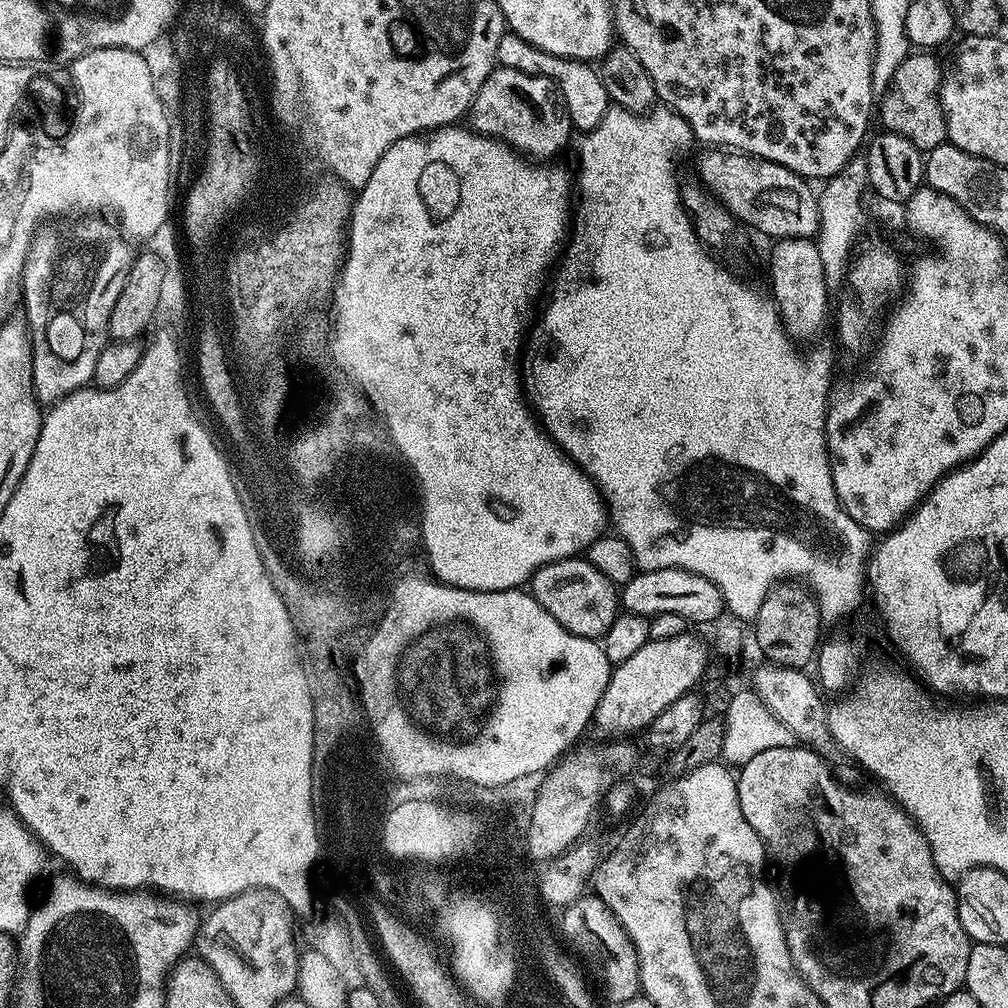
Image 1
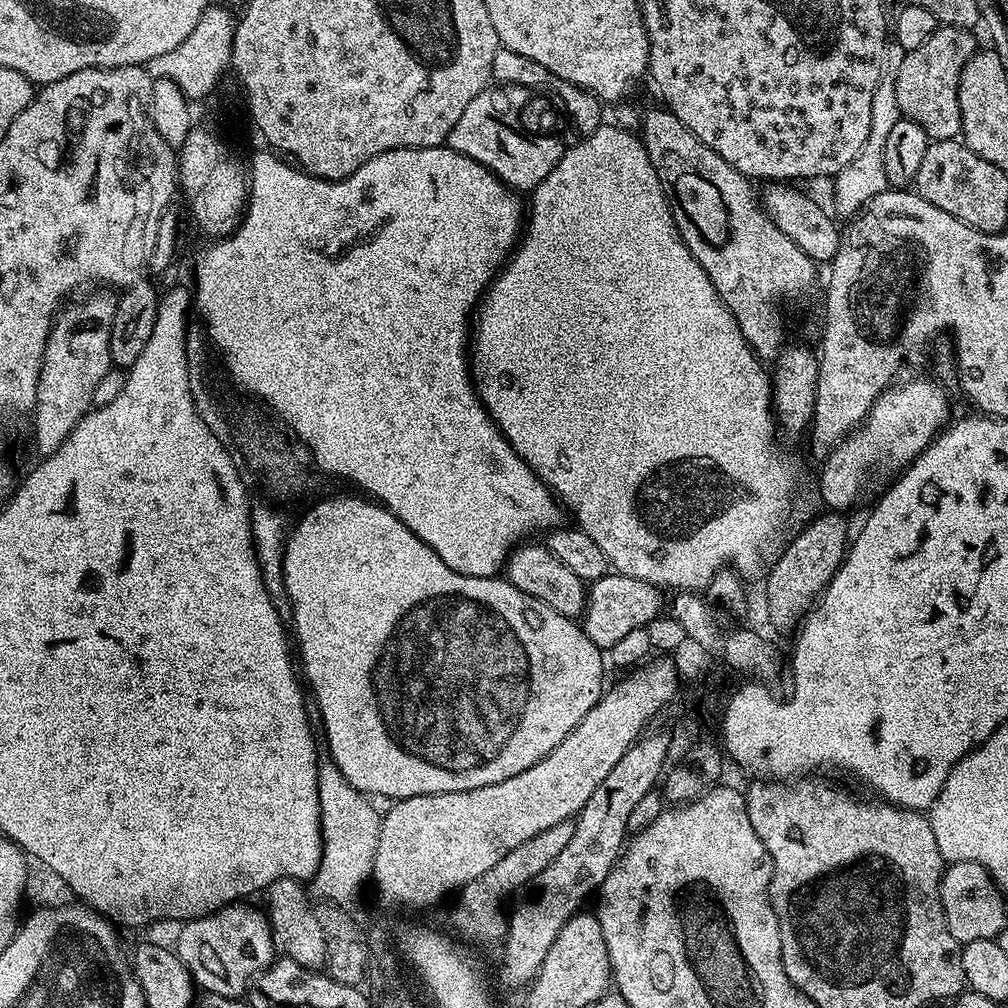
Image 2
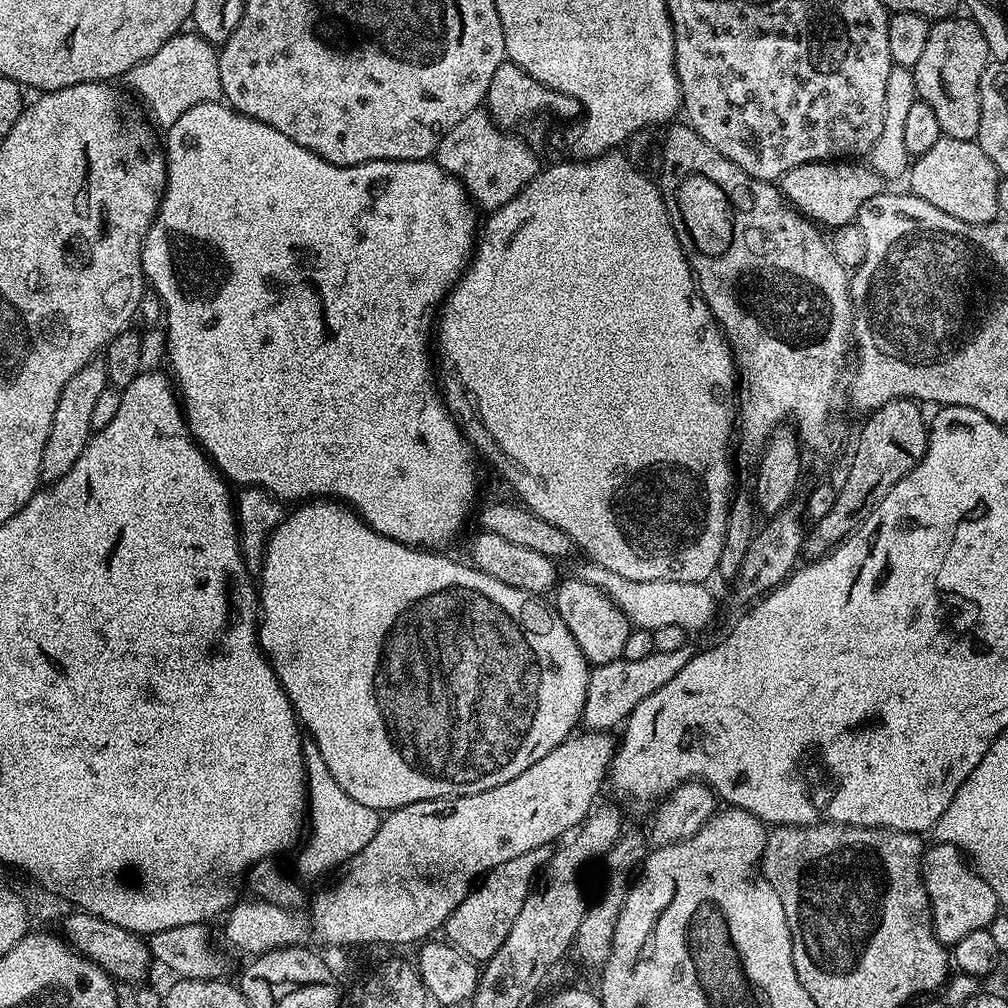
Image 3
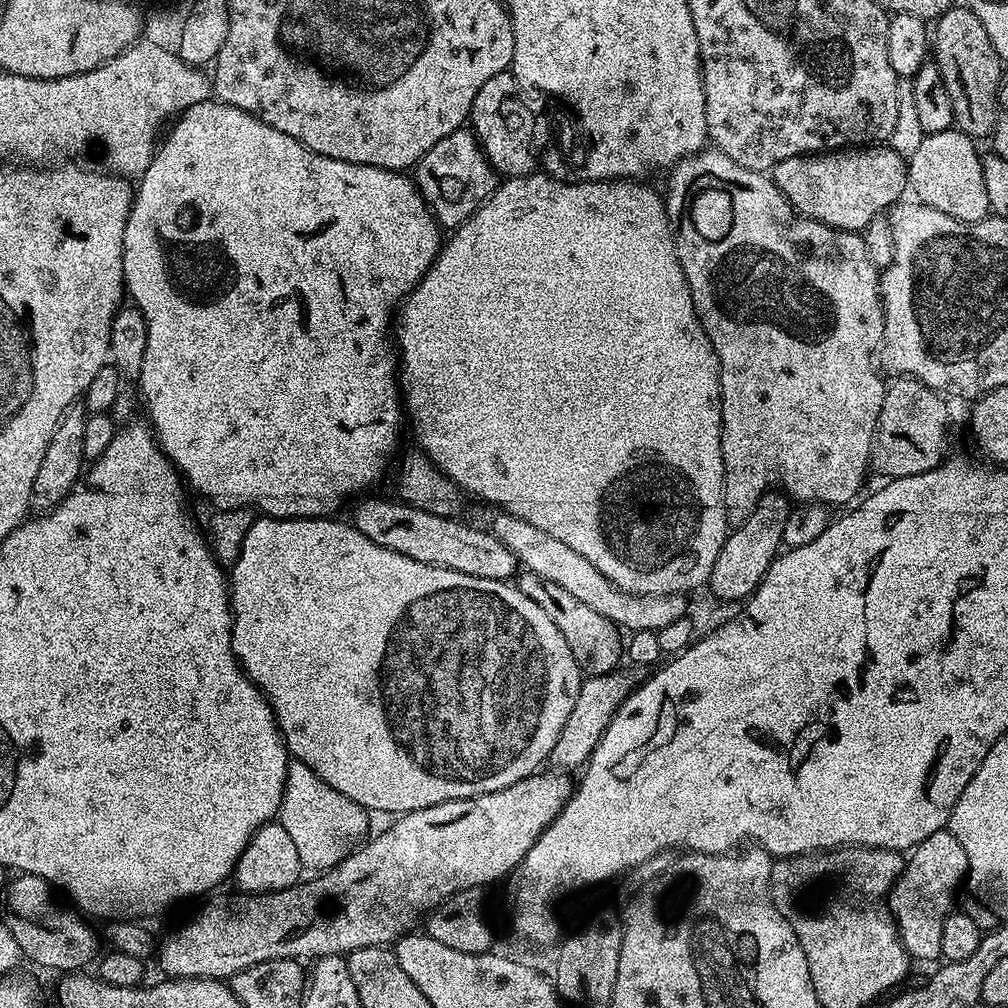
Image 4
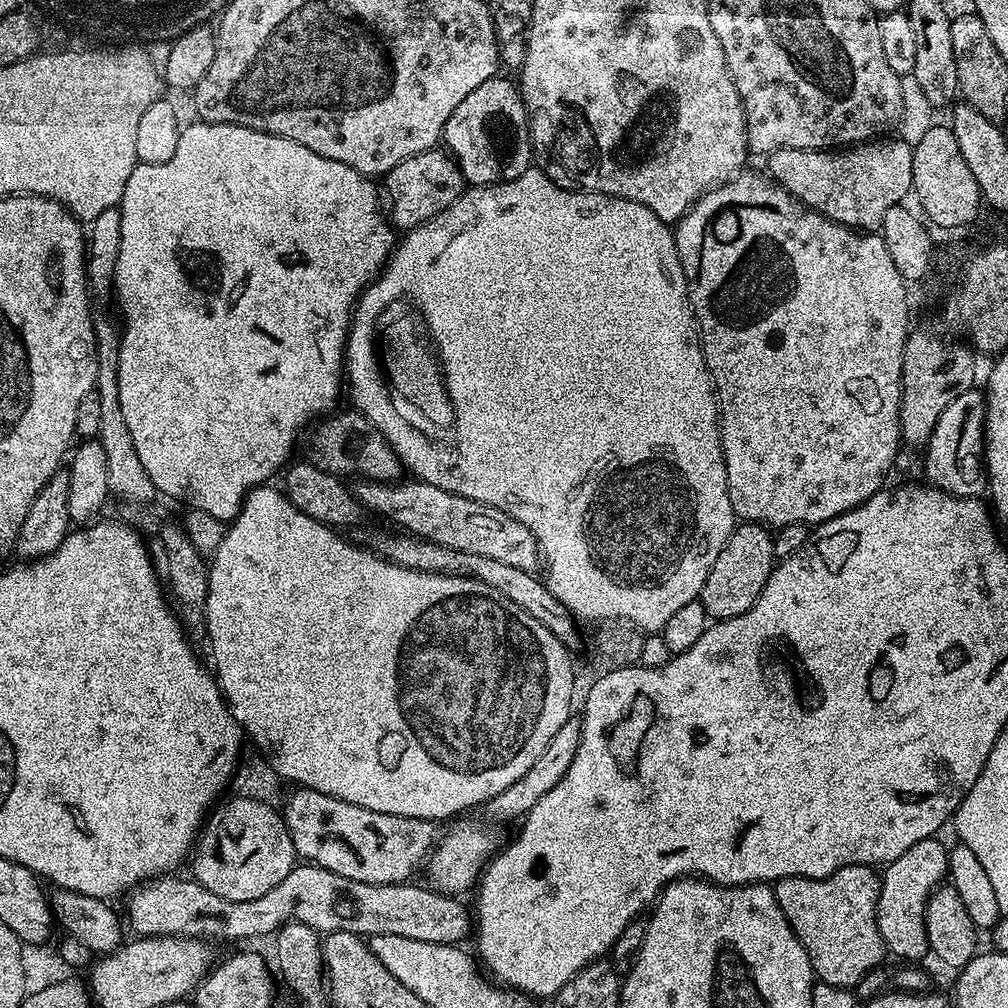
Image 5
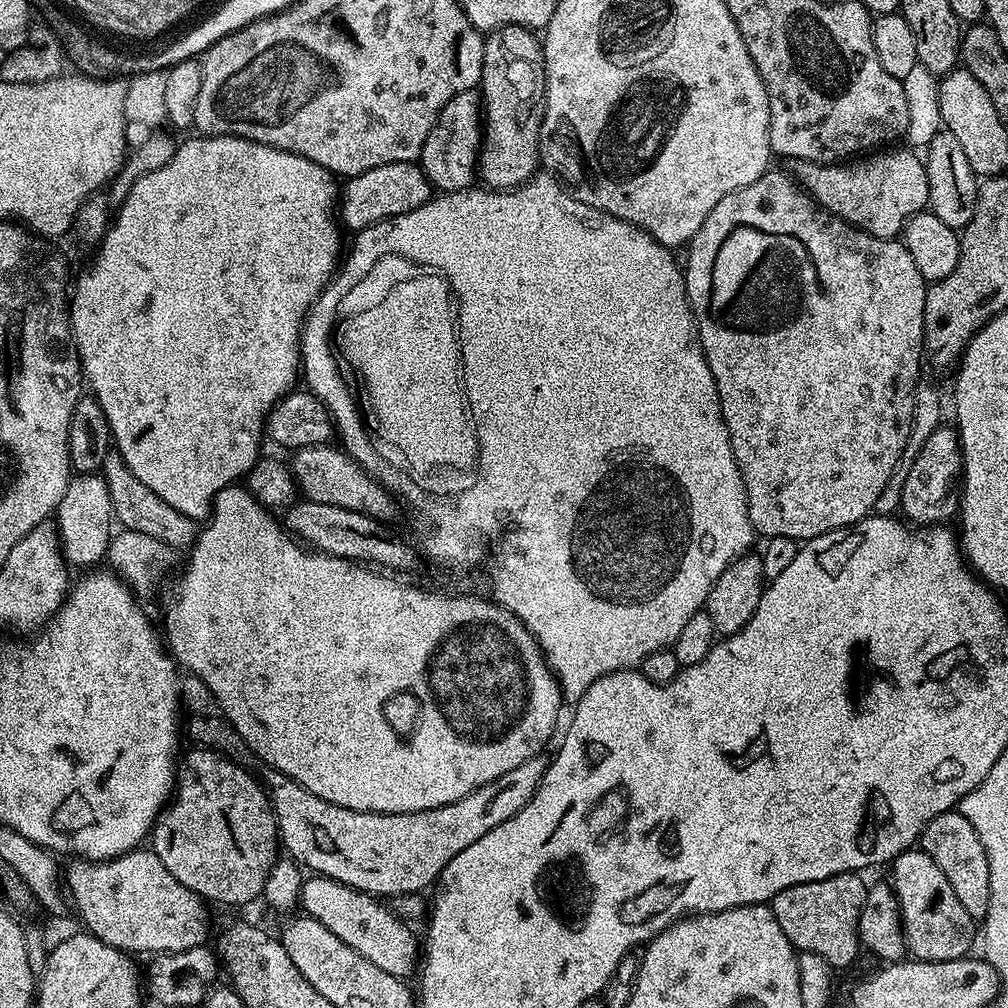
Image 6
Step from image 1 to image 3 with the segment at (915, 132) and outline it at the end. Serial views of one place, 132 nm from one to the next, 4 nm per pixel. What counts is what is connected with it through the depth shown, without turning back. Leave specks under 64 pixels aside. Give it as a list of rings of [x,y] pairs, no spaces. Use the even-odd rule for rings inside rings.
[[[953,14],[947,20],[932,24],[930,38],[912,69],[916,80],[916,94],[925,100],[938,118],[943,135],[959,140],[975,140],[980,125],[980,79],[990,63],[988,55],[989,37],[972,20],[963,20]]]

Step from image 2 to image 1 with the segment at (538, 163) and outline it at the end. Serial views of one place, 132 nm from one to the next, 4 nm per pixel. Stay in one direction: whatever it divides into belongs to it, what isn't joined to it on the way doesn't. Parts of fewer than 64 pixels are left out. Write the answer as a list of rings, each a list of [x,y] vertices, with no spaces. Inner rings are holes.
[[[499,66],[492,69],[486,82],[482,82],[466,113],[466,120],[469,120],[471,131],[507,144],[517,153],[540,162],[548,162],[544,160],[558,155],[574,136],[568,107],[561,100],[555,82],[545,76],[522,74],[522,70]]]

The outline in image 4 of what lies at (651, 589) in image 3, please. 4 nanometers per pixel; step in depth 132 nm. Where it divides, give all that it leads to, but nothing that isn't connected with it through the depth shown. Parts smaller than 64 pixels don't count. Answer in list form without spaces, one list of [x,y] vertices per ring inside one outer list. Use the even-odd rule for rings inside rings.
[[[500,510],[492,520],[490,533],[510,554],[514,554],[517,565],[523,566],[527,571],[538,574],[550,582],[558,582],[562,590],[567,590],[573,598],[578,598],[585,606],[592,607],[596,613],[602,614],[602,618],[610,618],[621,629],[629,633],[650,630],[657,632],[662,626],[670,626],[670,622],[678,622],[685,619],[688,611],[688,600],[679,592],[669,596],[639,596],[633,592],[623,592],[619,586],[610,582],[578,550],[566,546],[566,542],[558,542],[554,534],[546,534],[546,530],[538,530],[530,526],[517,516],[511,516],[508,511]]]

